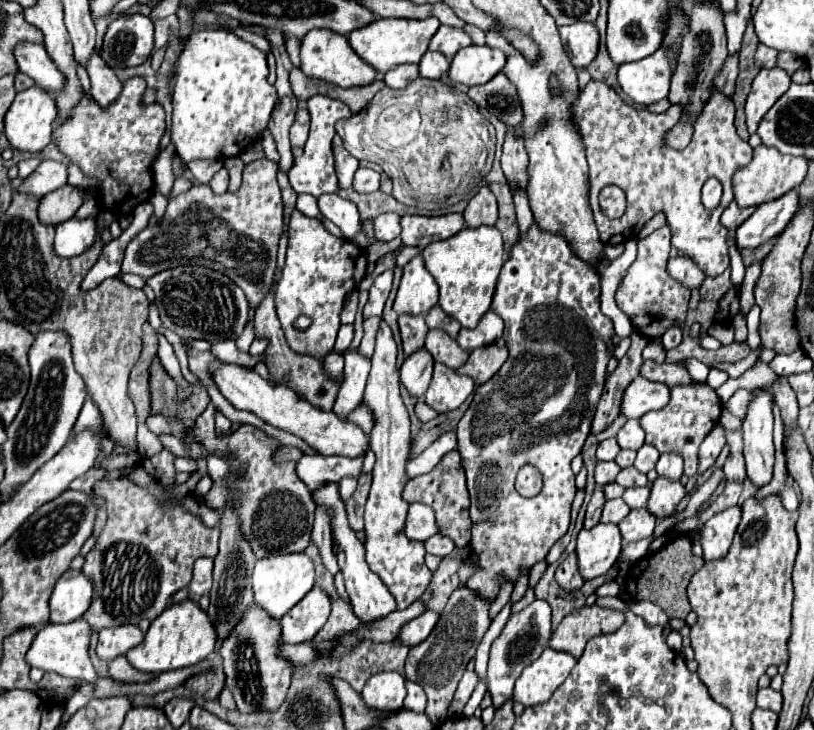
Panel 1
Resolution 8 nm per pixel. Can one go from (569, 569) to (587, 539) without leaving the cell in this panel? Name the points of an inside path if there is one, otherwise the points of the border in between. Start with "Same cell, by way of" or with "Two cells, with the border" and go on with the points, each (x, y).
Two cells, with the border (576, 551), (579, 571), (580, 574), (584, 577), (585, 581)

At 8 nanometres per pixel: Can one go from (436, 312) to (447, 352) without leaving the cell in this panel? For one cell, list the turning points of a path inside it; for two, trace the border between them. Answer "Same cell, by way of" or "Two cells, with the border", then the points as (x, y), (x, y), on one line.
Two cells, with the border (429, 329), (443, 330), (444, 332), (447, 332), (452, 338), (456, 339)

